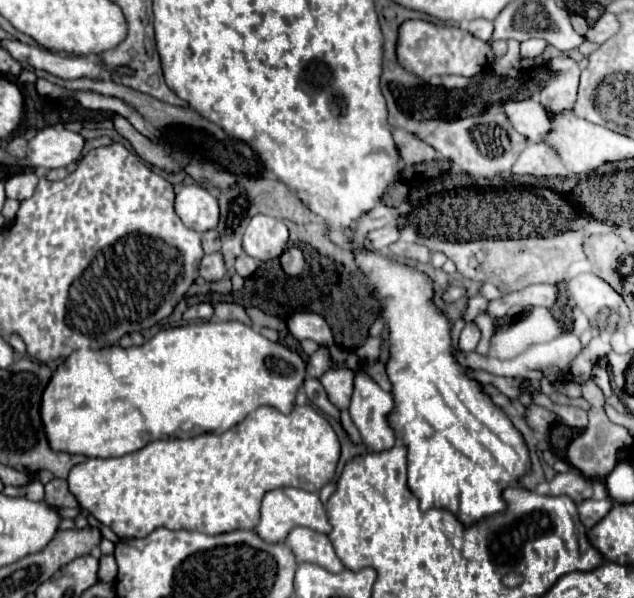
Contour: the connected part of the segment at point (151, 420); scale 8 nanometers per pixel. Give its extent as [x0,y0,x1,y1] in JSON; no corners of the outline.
[40,322,306,458]

